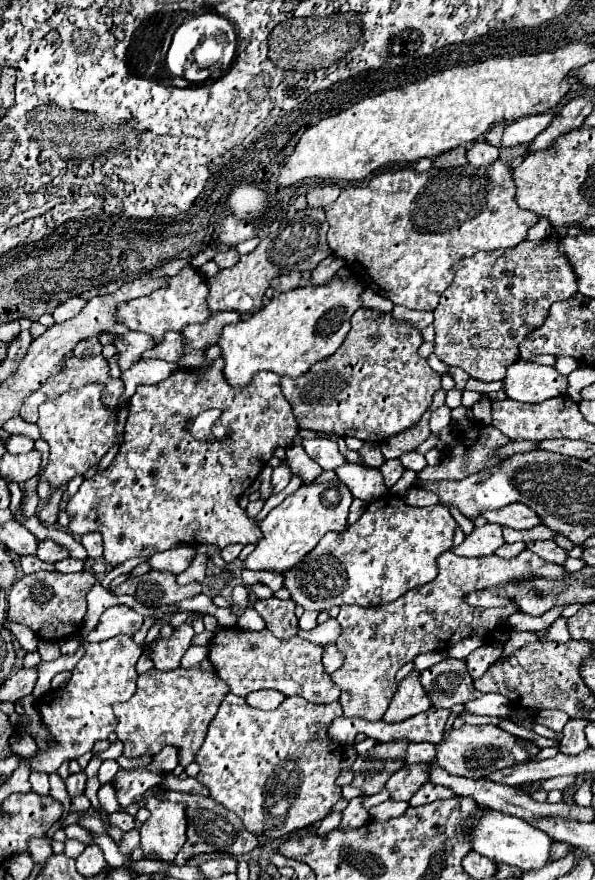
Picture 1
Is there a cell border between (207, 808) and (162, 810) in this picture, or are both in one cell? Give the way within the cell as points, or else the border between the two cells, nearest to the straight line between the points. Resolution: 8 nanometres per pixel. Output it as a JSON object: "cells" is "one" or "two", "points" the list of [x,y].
{"cells":"two","points":[[153,791],[154,796],[159,799],[181,802],[186,805],[186,816],[188,819],[186,843],[172,864]]}

